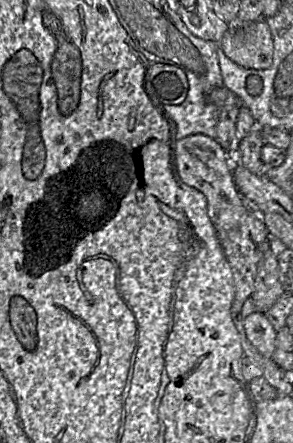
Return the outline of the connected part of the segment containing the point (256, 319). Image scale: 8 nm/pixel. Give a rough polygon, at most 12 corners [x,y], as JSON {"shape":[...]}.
{"shape":[[264,313],[244,318],[246,336],[258,352],[272,358],[276,333]]}

